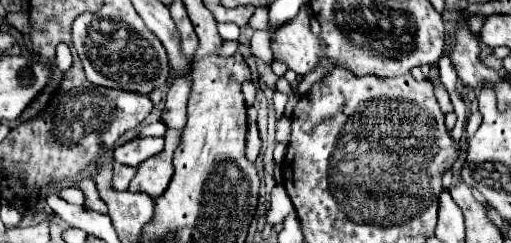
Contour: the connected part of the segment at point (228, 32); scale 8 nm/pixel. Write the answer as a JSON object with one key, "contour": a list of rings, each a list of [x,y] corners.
{"contour":[[[218,24],[218,32],[224,40],[238,40],[240,28],[236,24]]]}

